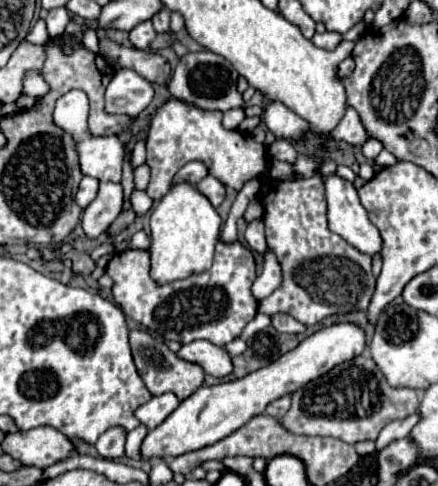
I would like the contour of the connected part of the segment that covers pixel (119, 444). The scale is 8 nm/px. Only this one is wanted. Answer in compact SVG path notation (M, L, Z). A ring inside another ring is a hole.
M111 428L107 430L105 434L99 436L99 440L95 442L95 448L97 452L103 456L103 458L119 458L123 456L123 450L125 450L125 440L127 440L127 430L123 428Z

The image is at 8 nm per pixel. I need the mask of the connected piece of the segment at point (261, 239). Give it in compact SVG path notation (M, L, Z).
M257 218L253 222L249 222L247 230L245 230L245 240L249 244L251 250L263 254L265 252L265 226L263 226L263 218Z

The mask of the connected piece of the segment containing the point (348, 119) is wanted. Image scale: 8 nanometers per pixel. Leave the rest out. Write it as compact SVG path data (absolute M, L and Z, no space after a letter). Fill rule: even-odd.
M347 108L347 112L339 120L339 124L331 130L331 136L333 136L333 140L343 140L343 142L349 142L353 146L359 146L367 140L365 128L363 128L363 124L353 108Z

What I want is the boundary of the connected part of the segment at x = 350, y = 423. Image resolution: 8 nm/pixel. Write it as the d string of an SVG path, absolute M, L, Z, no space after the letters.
M365 354L335 366L329 374L309 382L303 390L293 392L291 398L293 404L289 412L279 420L285 430L305 436L333 436L347 444L375 440L389 420L405 418L419 406L415 390L389 386L385 374L377 368L373 358Z

